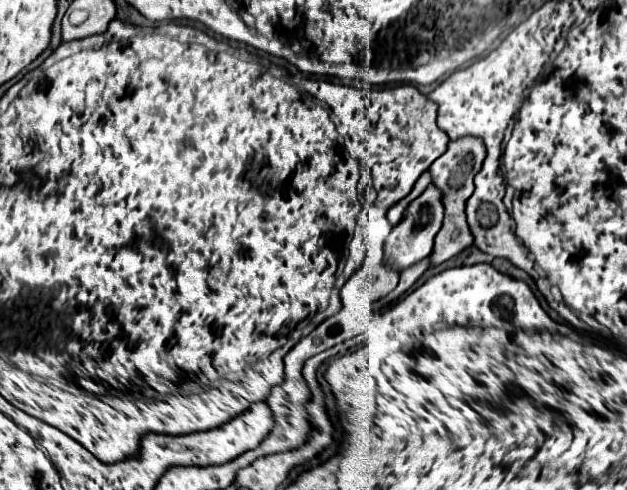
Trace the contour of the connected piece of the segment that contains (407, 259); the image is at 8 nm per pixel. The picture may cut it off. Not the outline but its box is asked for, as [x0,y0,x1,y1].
[384,184,444,270]

